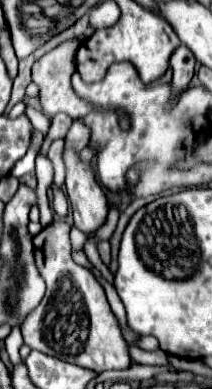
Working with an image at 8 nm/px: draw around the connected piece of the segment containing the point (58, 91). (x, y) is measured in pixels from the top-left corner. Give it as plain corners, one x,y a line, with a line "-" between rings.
69,41
63,43
59,47
55,47
53,51
49,51
47,55
43,55
35,65
33,65
33,81
41,91
41,105
45,111
49,113
59,113
59,111
67,111
71,117
85,117
93,111
97,111
97,107
79,97
75,93
75,89
71,87
71,73
75,71
75,51
77,51
77,41

